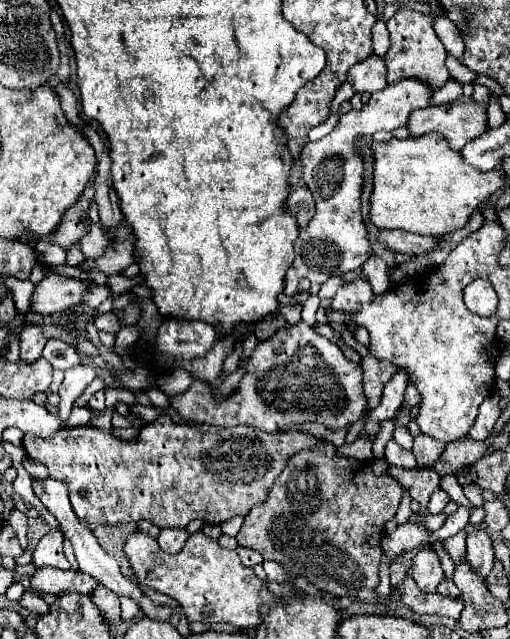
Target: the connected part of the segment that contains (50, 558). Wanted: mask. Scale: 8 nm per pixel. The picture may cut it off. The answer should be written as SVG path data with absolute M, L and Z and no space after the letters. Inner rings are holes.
M53 528L49 534L41 538L33 552L33 564L37 568L51 566L59 570L69 570L69 562L63 554L63 532L61 528Z

